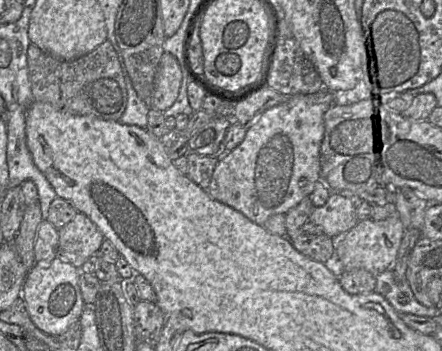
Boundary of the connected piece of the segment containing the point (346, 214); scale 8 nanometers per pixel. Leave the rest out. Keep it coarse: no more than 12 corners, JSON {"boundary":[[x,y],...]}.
{"boundary":[[332,193],[313,207],[309,221],[329,237],[358,220],[355,204]]}

